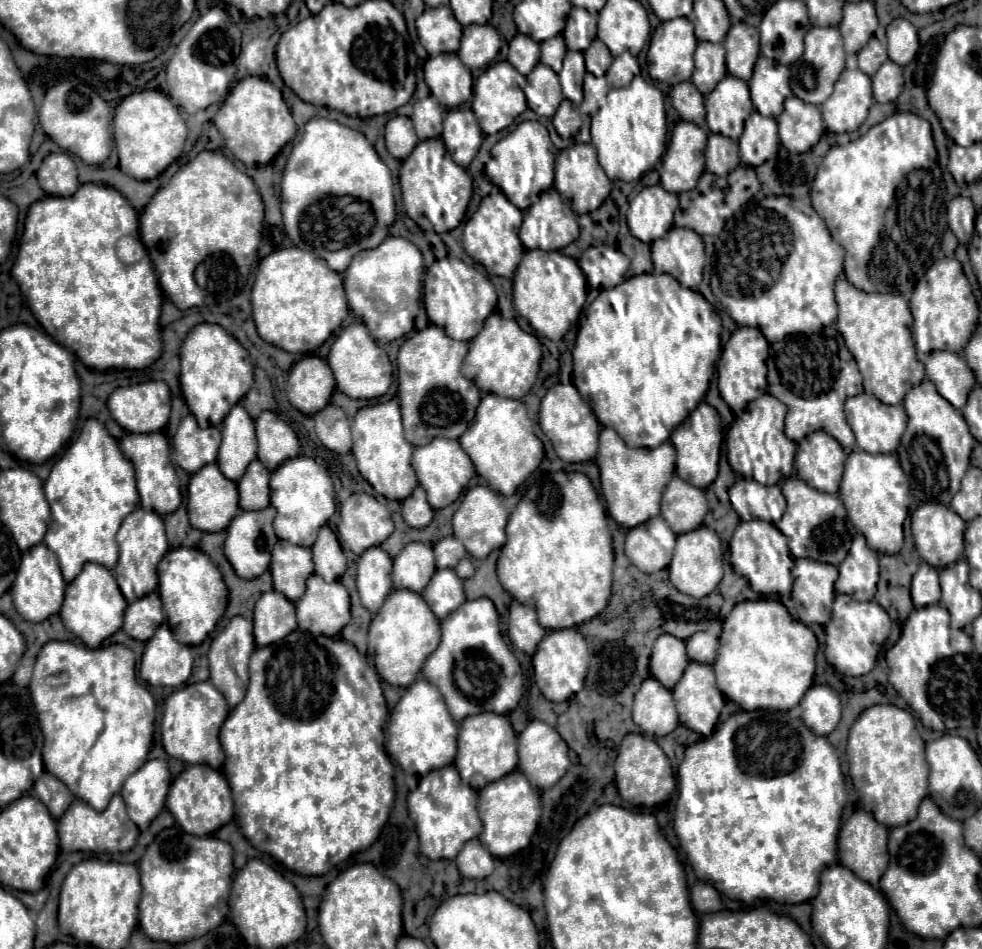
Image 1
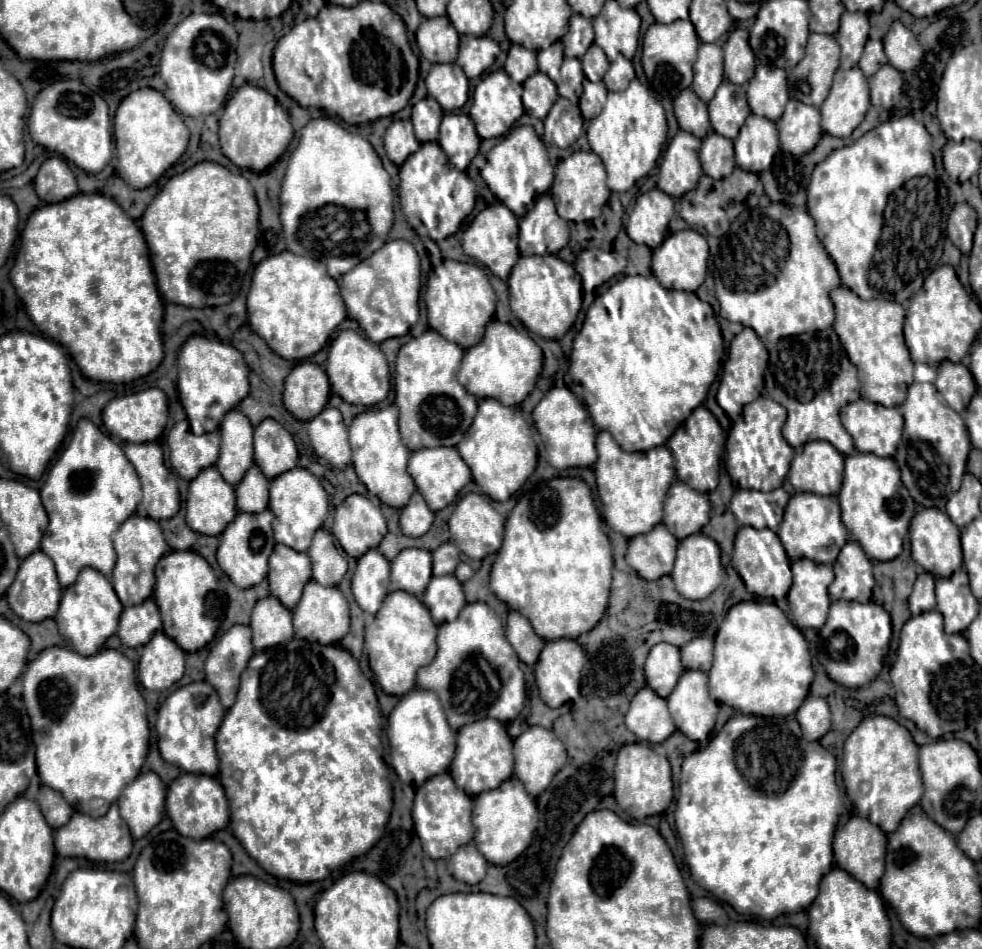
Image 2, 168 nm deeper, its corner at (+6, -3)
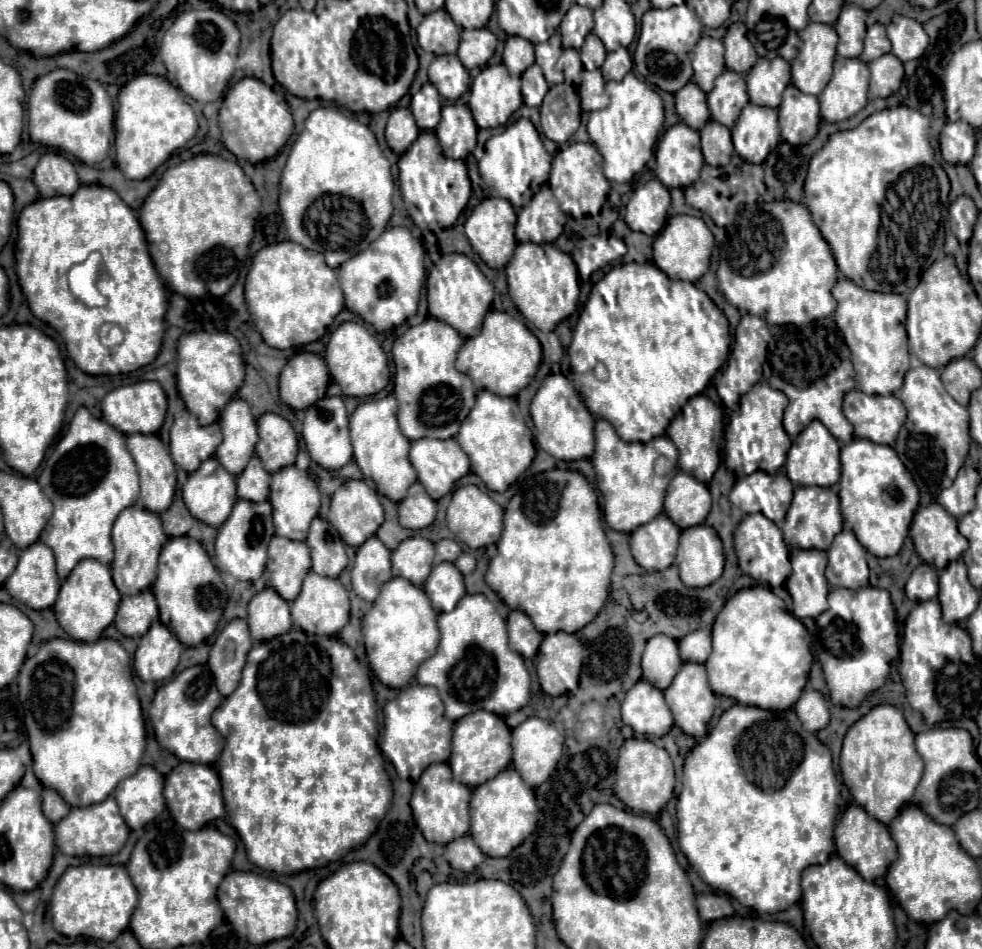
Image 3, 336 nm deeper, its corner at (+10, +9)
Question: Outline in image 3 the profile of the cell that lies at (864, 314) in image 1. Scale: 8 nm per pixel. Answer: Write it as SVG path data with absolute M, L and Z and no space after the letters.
M840 278L832 290L838 306L834 322L840 328L856 370L856 388L866 394L892 394L902 388L904 374L910 370L908 336L904 330L906 298L902 294L882 294L862 290L848 278Z

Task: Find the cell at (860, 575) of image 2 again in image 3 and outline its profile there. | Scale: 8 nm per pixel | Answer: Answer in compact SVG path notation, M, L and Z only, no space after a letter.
M842 530L834 538L828 550L826 580L830 586L842 588L864 588L868 586L868 562L864 546L854 538L854 532Z

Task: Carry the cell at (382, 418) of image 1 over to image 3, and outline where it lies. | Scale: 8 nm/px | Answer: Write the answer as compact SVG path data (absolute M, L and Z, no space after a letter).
M390 394L380 400L368 400L358 404L354 414L348 416L350 444L354 448L354 462L362 470L364 478L376 482L376 488L382 496L388 496L394 502L400 502L408 488L416 482L416 470L408 460L410 440L400 432L396 420L398 402Z

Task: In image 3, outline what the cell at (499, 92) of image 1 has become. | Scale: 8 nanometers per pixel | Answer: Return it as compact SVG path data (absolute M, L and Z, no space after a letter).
M504 64L486 66L474 80L472 80L472 114L480 128L496 128L508 122L514 110L522 106L520 94L520 78L512 76Z

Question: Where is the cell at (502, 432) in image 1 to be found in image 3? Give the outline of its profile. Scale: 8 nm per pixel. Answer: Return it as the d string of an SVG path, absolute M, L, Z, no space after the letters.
M480 390L476 404L462 422L456 440L472 462L472 472L482 478L482 482L494 490L504 492L530 464L536 454L532 432L524 424L514 398L502 398L488 390Z

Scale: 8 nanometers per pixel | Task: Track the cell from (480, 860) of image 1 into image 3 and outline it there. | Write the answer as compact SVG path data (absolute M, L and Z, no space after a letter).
M464 834L462 838L456 838L454 842L446 844L444 856L450 866L460 872L472 872L486 858L482 850L478 850L478 844L470 838L470 834Z

